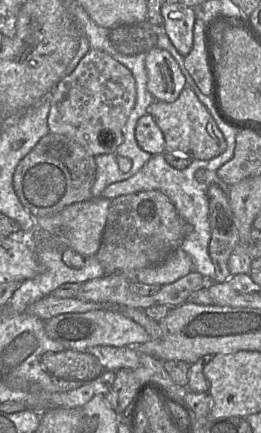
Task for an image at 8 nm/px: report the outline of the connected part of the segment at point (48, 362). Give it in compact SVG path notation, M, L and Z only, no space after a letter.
M73 349L45 352L41 363L50 375L69 382L90 383L105 371L97 357Z

